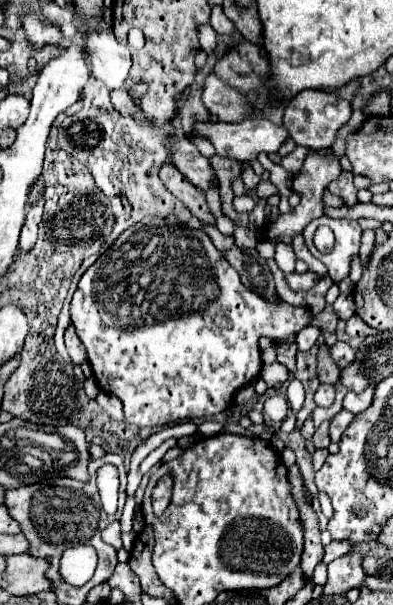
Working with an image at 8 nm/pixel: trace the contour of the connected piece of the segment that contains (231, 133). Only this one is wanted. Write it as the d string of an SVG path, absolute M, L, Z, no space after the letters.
M262 118L262 120L242 120L238 124L224 124L224 122L210 124L210 122L200 122L200 124L194 124L194 132L206 136L214 144L218 156L234 158L234 160L240 160L240 162L248 162L259 176L265 170L257 160L258 154L260 152L274 154L290 138L290 134L288 134L288 130L284 126L278 126L278 124L270 122L268 118Z

